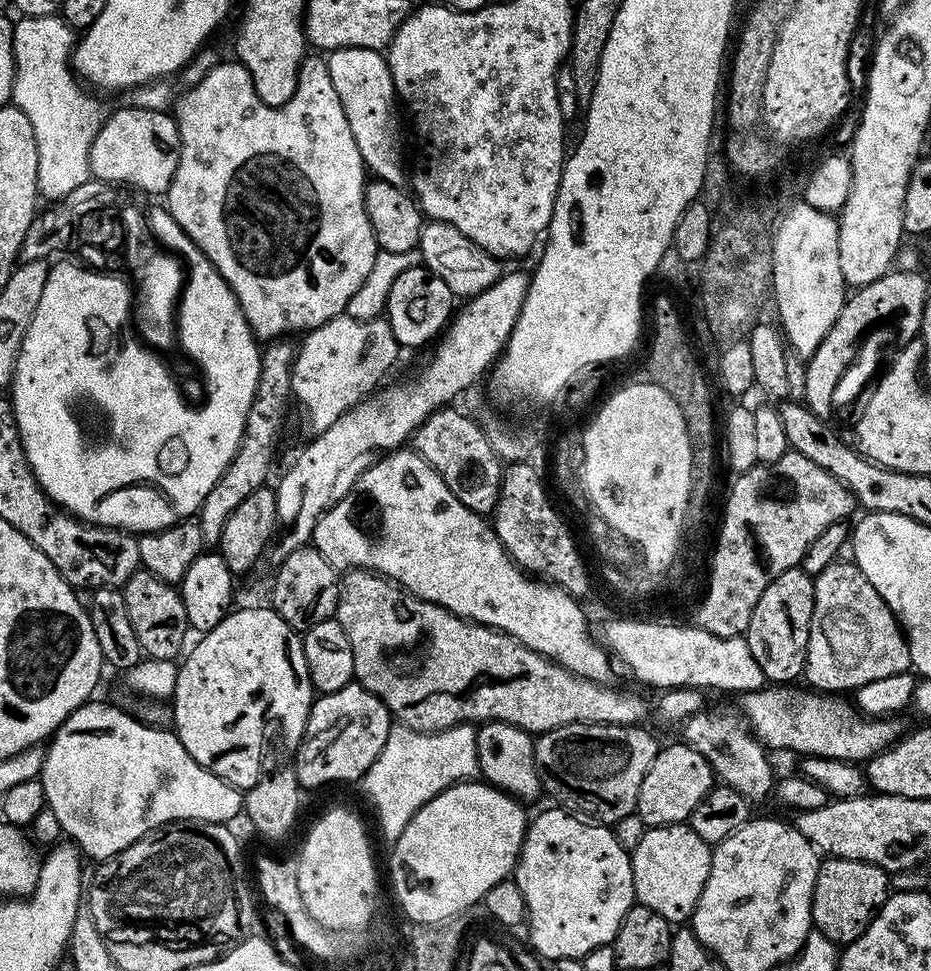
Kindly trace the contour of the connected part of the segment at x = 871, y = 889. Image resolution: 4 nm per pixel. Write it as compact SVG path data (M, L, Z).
M837 856L821 859L812 895L813 929L837 946L854 942L864 933L866 926L870 926L880 907L888 901L888 880L889 873L870 862L847 860Z

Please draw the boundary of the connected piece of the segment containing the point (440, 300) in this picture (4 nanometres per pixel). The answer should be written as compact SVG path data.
M421 266L403 272L390 290L386 309L386 319L394 330L397 345L420 348L427 340L435 341L445 331L453 315L452 303L454 297L446 282L442 282L442 278L438 278L427 268Z

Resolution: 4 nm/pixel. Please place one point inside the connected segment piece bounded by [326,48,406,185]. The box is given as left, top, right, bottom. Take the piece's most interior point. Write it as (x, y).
(362, 78)

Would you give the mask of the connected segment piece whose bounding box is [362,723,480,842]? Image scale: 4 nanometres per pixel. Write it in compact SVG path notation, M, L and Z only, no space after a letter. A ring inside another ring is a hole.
M397 723L386 738L386 746L382 746L378 758L362 778L362 785L376 807L381 834L388 842L395 842L413 814L426 806L426 802L455 784L471 781L479 771L478 742L473 725L459 724L445 732L415 732Z

